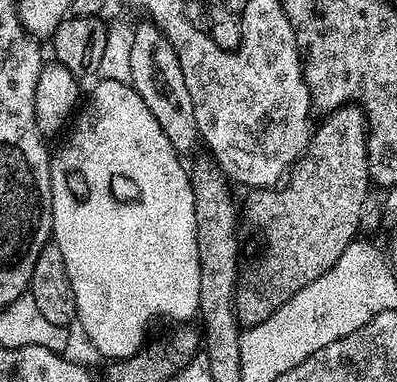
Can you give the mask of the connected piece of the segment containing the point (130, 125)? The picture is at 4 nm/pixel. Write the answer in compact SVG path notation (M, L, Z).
M107 78L95 83L86 107L84 102L73 119L74 131L71 132L70 139L56 150L50 160L52 220L54 221L52 242L60 248L60 253L64 256L64 268L68 268L68 280L72 280L72 292L76 292L77 325L82 325L87 340L106 357L106 360L117 360L131 358L138 353L143 345L142 337L146 334L146 325L153 318L164 317L169 312L170 306L186 306L182 310L183 316L186 317L183 319L190 320L190 317L195 317L195 308L200 304L200 256L196 256L196 208L192 196L190 170L182 163L185 161L174 151L168 136L164 136L164 128L156 124L156 116L148 112L148 104L140 100L140 96L130 83Z

